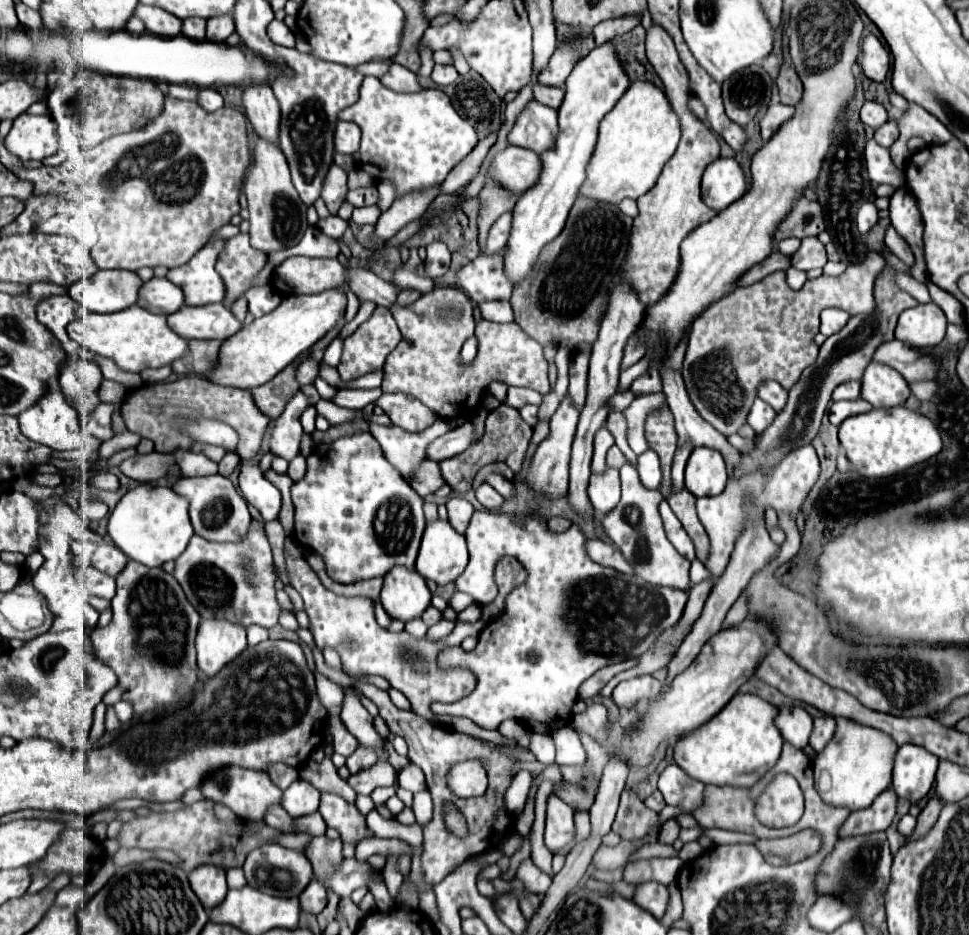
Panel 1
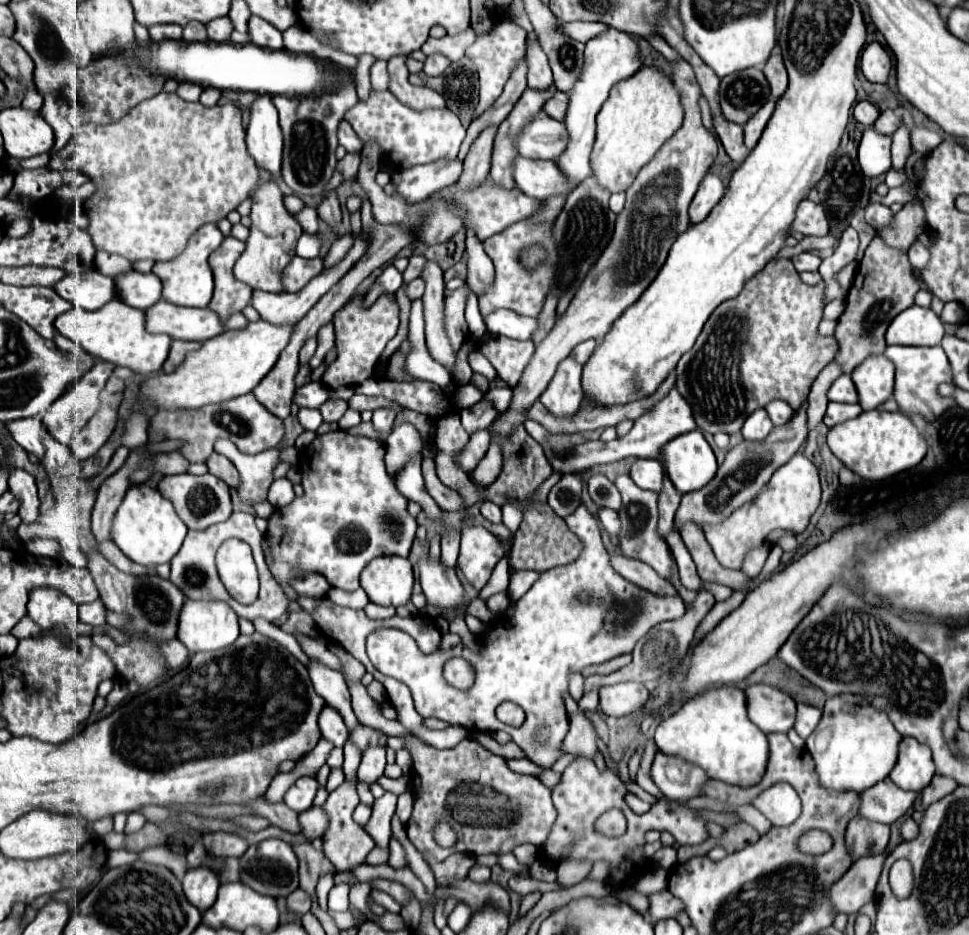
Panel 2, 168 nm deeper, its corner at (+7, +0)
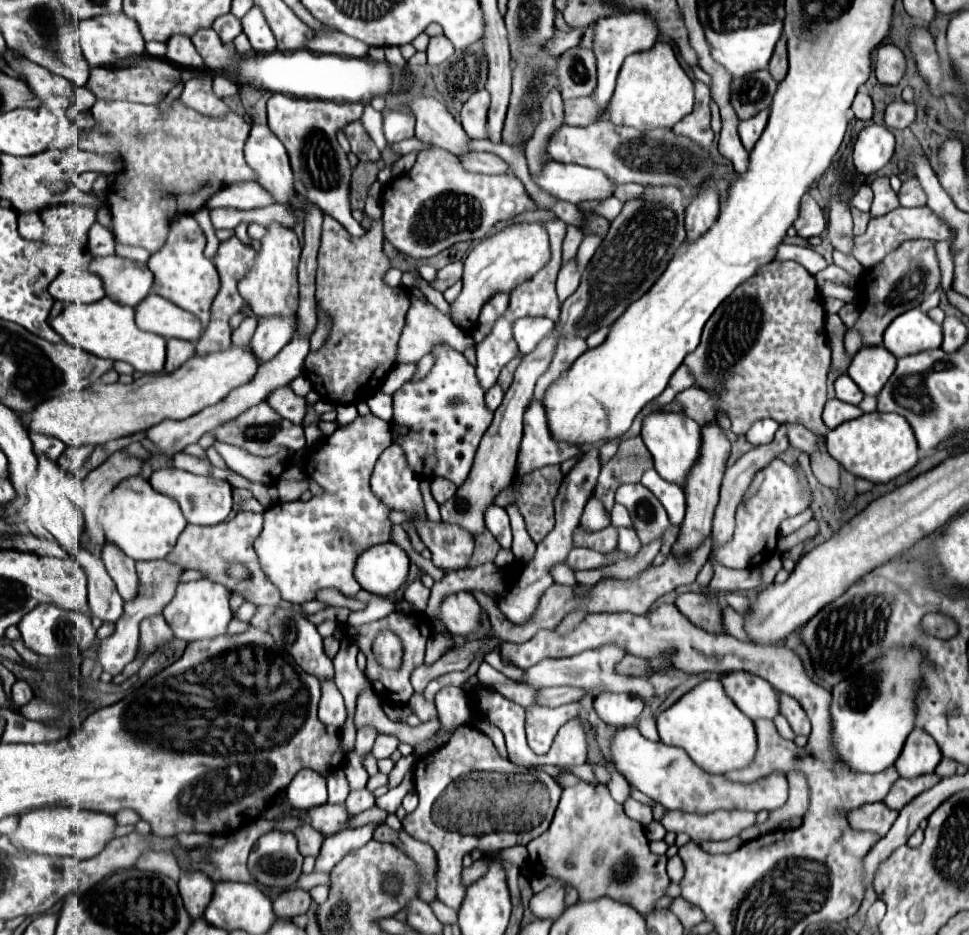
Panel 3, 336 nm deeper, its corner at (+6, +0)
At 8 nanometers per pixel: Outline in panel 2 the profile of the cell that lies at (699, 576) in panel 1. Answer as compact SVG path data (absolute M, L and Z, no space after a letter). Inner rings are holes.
M703 584L703 588L709 588L709 590L713 590L713 596L715 596L715 600L717 600L717 602L721 602L721 600L727 600L727 598L733 594L733 590L731 590L731 588L727 588L727 586L721 586L721 584Z

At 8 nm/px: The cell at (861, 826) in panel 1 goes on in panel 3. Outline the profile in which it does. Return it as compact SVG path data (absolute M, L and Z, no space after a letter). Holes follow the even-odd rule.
M926 774L926 776L918 776L912 780L904 780L898 778L898 782L892 784L888 796L884 798L884 806L888 806L890 810L902 810L912 798L916 798L920 792L932 788L940 778L936 774Z

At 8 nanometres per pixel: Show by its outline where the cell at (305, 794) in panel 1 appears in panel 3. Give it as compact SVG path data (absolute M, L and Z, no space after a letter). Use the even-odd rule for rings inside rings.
M300 770L286 788L292 808L310 810L326 802L326 778L314 770Z

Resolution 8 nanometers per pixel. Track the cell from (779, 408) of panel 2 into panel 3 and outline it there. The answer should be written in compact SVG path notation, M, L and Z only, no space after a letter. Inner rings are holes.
M784 424L786 430L788 430L788 440L794 448L800 448L804 450L806 454L812 452L812 448L816 446L824 446L824 440L818 440L808 428L800 426L800 424Z

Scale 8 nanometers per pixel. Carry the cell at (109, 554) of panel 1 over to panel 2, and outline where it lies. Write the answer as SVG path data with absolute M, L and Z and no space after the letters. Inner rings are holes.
M65 550L61 554L73 566L87 566L87 558L85 558L85 554L81 550Z

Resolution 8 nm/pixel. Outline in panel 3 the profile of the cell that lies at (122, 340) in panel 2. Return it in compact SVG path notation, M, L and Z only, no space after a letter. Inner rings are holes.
M106 296L100 302L92 302L92 304L70 304L50 324L72 346L96 354L98 358L128 362L134 366L136 372L142 374L158 374L164 370L166 338L140 330L134 322L134 314L136 314L134 308L112 302Z

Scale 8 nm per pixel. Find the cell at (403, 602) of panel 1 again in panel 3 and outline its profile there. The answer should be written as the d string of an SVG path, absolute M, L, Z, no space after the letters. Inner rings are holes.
M388 542L362 552L354 576L366 592L388 598L408 582L408 572L410 560L406 552L394 542Z

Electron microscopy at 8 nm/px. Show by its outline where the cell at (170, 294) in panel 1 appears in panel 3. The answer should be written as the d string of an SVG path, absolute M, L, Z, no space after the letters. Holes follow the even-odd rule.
M106 256L94 258L88 268L102 278L106 296L114 302L138 306L152 292L154 274L146 268L146 264L120 256Z

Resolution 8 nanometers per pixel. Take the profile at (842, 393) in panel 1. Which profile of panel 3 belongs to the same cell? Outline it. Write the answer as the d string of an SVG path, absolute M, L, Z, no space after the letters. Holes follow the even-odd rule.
M842 374L838 380L836 380L836 398L842 400L842 402L848 402L848 404L860 404L864 394L862 390L852 382L852 378L848 374Z

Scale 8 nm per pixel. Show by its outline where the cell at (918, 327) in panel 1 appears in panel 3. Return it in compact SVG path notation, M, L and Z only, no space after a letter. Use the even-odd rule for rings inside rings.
M920 308L908 310L908 314L900 314L900 318L896 318L884 332L884 346L896 358L930 348L940 348L940 344L942 326L936 324Z

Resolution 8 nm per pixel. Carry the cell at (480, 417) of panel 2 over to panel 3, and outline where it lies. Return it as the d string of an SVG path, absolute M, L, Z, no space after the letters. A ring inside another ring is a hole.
M494 384L488 392L486 392L486 406L490 412L494 412L500 404L502 404L502 398L504 398L504 392L498 384Z

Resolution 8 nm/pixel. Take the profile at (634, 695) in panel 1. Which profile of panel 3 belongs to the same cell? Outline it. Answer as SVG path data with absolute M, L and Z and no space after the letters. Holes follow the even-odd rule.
M602 692L594 698L596 714L612 726L632 726L644 708L644 700L632 694Z

